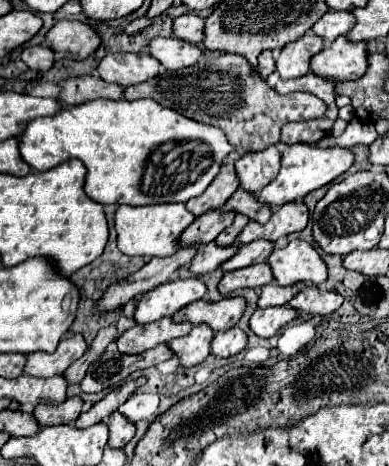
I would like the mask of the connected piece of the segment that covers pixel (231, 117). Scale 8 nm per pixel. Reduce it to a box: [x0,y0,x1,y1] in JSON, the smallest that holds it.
[124,54,326,150]

